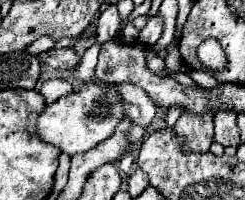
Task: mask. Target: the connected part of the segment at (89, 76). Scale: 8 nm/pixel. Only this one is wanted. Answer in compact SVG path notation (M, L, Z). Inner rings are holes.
M93 44L81 58L79 66L75 68L73 76L77 82L81 84L87 84L87 82L99 82L97 76L95 76L95 66L97 66L97 56L99 56L99 50L101 50L101 44Z

